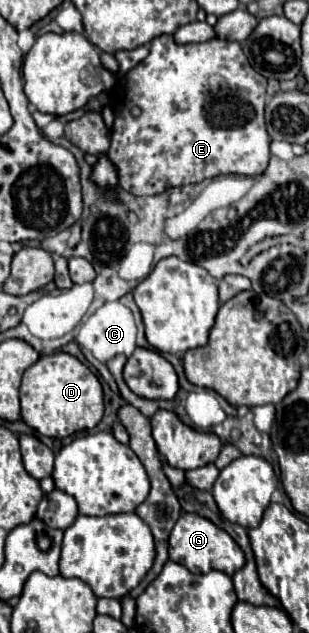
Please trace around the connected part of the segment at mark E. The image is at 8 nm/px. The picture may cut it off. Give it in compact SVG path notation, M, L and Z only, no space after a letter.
M161 35L157 39L151 41L149 47L149 55L147 59L143 59L137 67L133 67L131 71L127 71L121 79L121 85L117 85L117 95L113 109L115 109L115 125L111 131L111 147L107 151L109 159L117 165L119 169L119 185L121 189L133 193L133 195L159 195L171 187L183 187L183 185L191 185L191 183L201 183L205 179L213 179L217 175L225 175L225 173L235 173L235 175L261 175L267 169L269 163L269 135L267 135L267 127L265 127L265 101L267 101L267 93L265 93L265 85L267 79L261 73L255 73L255 69L251 69L251 63L247 61L241 45L237 41L227 41L227 39L211 39L205 43L189 43L189 45L177 45L173 41L171 35Z

